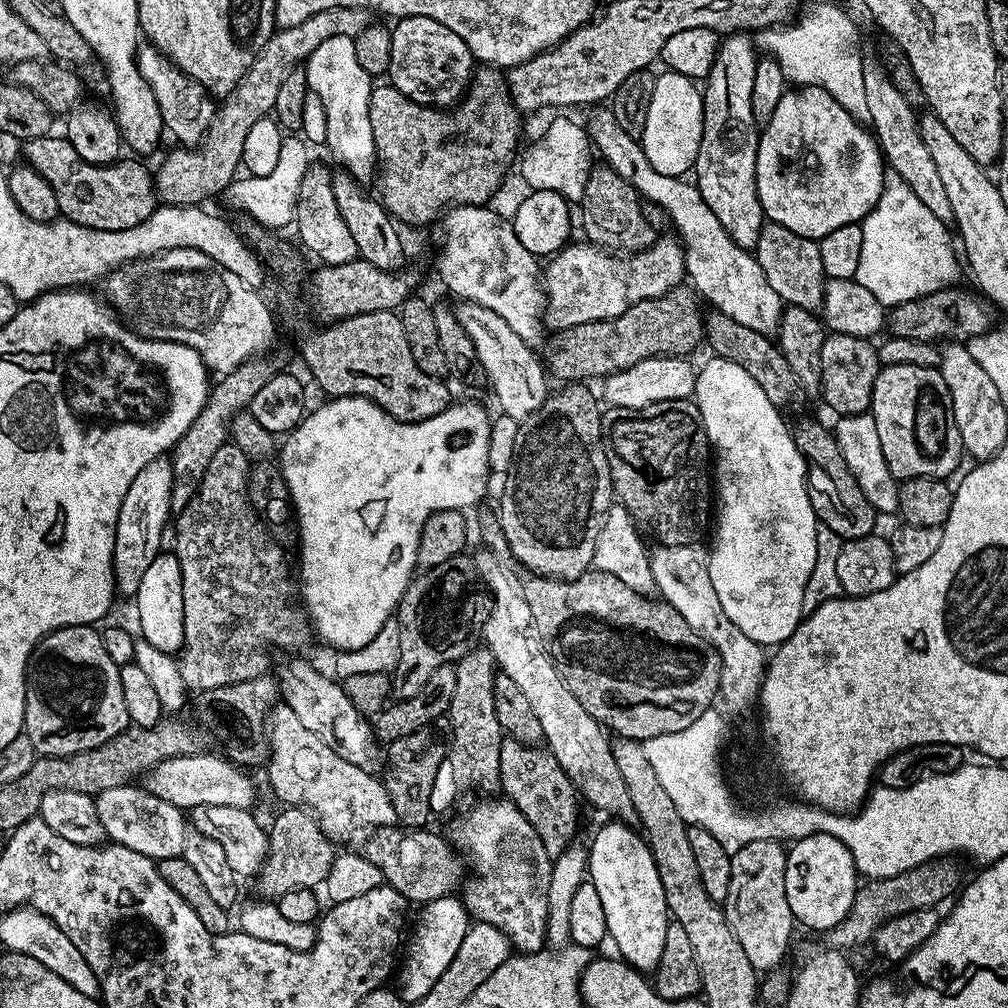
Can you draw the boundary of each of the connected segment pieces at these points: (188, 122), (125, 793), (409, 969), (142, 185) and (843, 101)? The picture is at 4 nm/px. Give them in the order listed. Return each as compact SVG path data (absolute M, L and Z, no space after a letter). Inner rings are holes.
M140 46L136 50L136 65L146 78L150 90L154 90L154 98L158 102L158 110L164 119L164 127L169 133L177 136L184 146L196 146L208 133L210 122L216 116L217 101L213 99L207 88L203 88L194 78L190 78L173 60L163 56L157 48Z
M132 784L114 786L114 790L102 790L94 799L98 818L101 819L111 843L138 850L138 854L146 854L157 862L182 856L183 842L189 829L186 827L185 813L181 809L158 798L147 788Z
M443 896L435 899L434 902L423 905L416 922L412 928L410 940L406 942L406 960L399 965L398 985L396 990L400 993L401 1000L406 1004L411 1004L424 998L430 992L443 971L450 966L454 956L458 954L458 949L462 946L462 940L468 933L470 927L470 916L463 905L463 901L456 896Z
M49 134L39 136L33 140L23 141L24 156L23 163L29 164L46 182L54 189L58 197L60 216L66 220L72 220L78 226L90 226L94 230L130 230L130 226L138 226L138 222L146 222L150 214L158 207L156 185L151 171L147 172L136 160L121 158L114 164L91 164L86 162L74 150L74 146L63 135Z
M816 4L804 17L802 16L787 26L777 26L757 31L754 36L757 49L776 57L778 66L782 66L785 81L796 86L815 86L826 90L826 94L833 96L855 120L867 121L866 82L862 74L864 62L861 53L856 53L860 48L860 36L856 33L855 22L836 4Z

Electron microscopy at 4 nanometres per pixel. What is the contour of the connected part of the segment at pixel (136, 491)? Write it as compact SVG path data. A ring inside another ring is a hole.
M171 459L151 460L142 470L138 470L138 474L134 474L134 482L130 482L126 498L122 498L122 510L118 510L112 578L115 591L119 595L121 592L128 598L135 597L150 562L162 552L160 543L164 540L164 527L168 524L168 516L172 515Z

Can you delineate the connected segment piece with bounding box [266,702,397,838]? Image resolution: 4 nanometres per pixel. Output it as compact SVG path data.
M280 702L271 709L270 720L272 716L272 725L268 728L268 748L269 752L266 752L266 760L268 756L268 784L272 787L272 792L281 801L279 802L284 806L299 806L301 808L307 808L317 820L320 821L320 829L324 831L329 838L337 838L336 836L352 836L355 832L367 833L369 830L375 830L378 828L386 828L397 823L396 815L394 814L394 806L390 802L390 794L384 788L383 779L379 775L373 774L367 768L359 768L354 766L354 762L346 762L346 758L340 757L338 754L334 754L334 750L330 750L330 746L326 746L326 742L322 742L322 738L318 738L318 734L313 734L312 731L307 728L301 720L294 715L294 710L290 710L290 706L286 703Z

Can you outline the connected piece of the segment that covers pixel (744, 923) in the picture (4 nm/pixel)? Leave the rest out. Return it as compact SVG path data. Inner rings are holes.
M764 840L751 842L743 846L742 850L732 856L730 862L730 890L726 894L724 903L724 917L734 930L734 938L738 938L738 946L746 953L750 966L754 966L757 973L767 974L779 969L792 944L792 928L794 921L790 902L786 902L786 858L788 853L785 845L776 840Z

